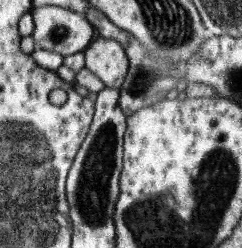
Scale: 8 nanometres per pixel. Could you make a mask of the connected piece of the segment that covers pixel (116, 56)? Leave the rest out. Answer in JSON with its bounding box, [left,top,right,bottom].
[84,36,129,89]

